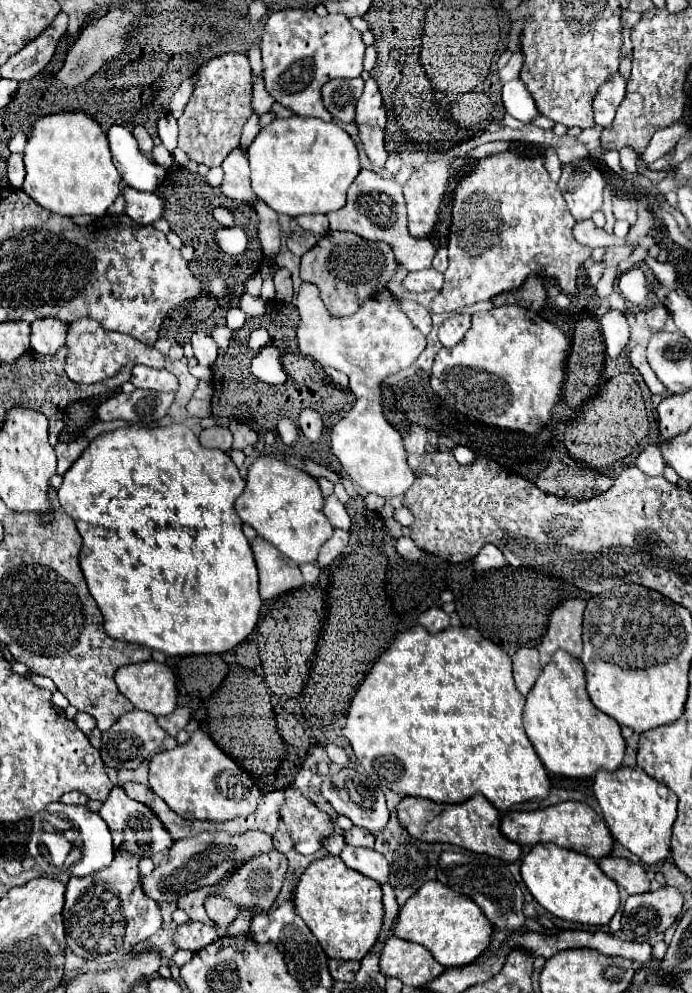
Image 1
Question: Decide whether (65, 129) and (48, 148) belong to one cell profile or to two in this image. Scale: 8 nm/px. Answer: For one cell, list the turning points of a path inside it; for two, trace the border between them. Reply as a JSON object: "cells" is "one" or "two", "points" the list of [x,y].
{"cells":"one","points":[[56,139]]}

